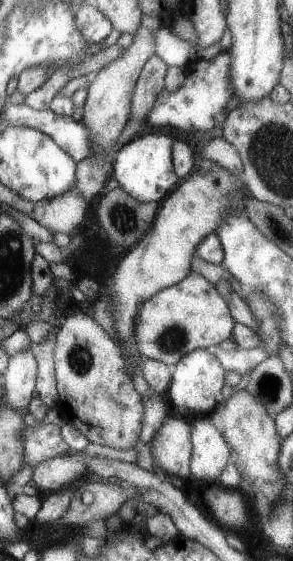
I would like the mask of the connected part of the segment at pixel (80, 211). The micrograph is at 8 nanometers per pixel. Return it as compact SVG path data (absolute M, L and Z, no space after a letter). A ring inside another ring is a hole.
M74 183L65 193L52 198L43 198L34 207L30 217L49 231L71 233L85 219L88 201Z

